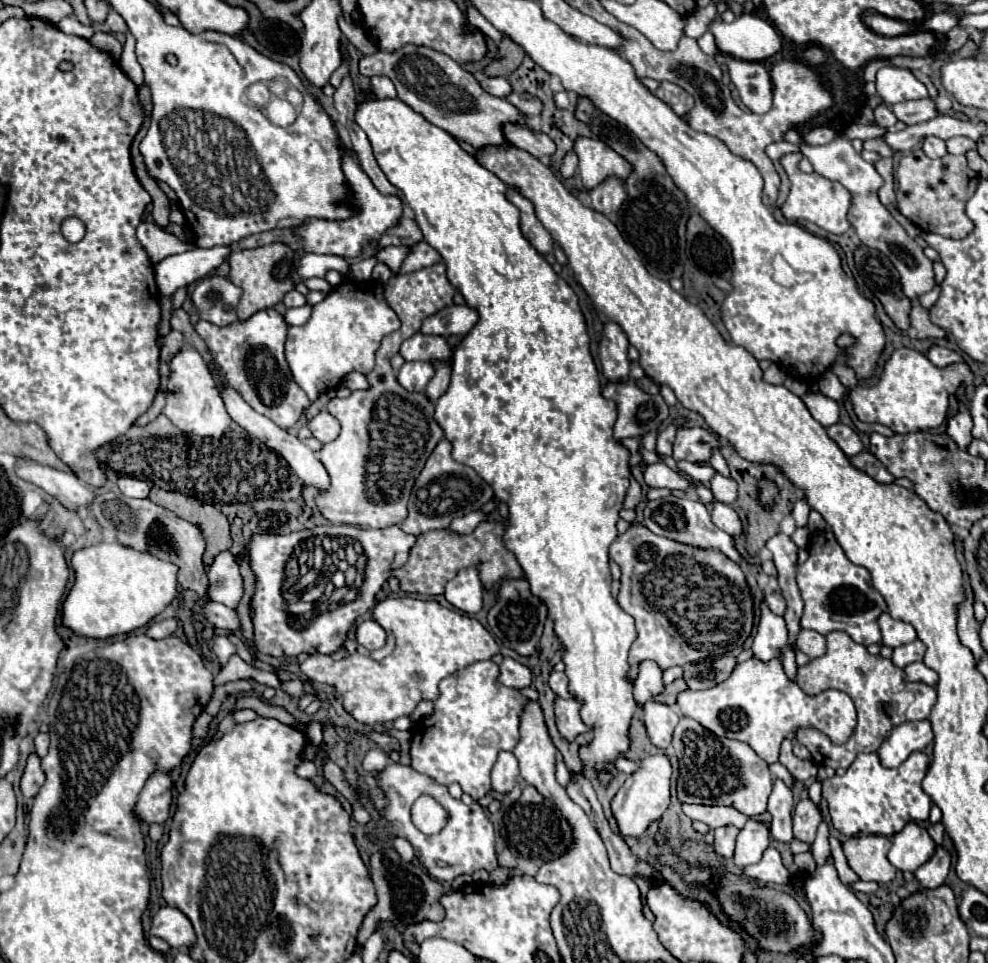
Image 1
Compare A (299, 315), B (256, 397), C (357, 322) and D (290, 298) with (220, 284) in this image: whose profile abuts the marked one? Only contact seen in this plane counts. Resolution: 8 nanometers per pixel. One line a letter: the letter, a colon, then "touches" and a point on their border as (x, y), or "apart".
A: apart
B: touches (214, 323)
C: apart
D: apart

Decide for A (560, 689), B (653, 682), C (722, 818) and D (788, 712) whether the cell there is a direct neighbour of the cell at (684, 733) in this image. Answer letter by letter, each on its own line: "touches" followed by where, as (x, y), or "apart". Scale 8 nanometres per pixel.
A: apart
B: apart
C: touches (718, 805)
D: touches (726, 737)

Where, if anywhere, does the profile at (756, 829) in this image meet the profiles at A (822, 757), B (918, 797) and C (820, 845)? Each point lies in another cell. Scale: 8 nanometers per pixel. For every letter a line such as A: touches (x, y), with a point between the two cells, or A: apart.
A: apart
B: apart
C: apart

